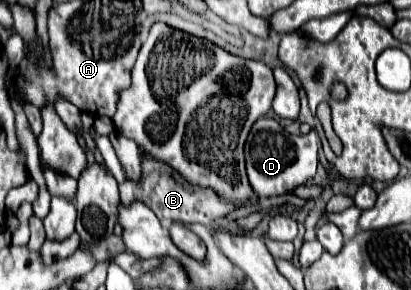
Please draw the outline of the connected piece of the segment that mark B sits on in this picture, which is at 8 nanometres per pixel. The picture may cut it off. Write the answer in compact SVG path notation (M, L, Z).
M142 153L142 179L140 179L140 183L128 181L128 183L120 185L120 201L134 203L134 199L138 199L140 203L146 203L146 207L150 207L156 213L156 217L160 219L160 223L164 227L170 227L170 221L202 223L208 227L218 217L224 217L226 213L230 213L234 209L230 203L218 199L218 195L212 189L200 189L196 185L186 183L166 163L160 163L144 153Z

